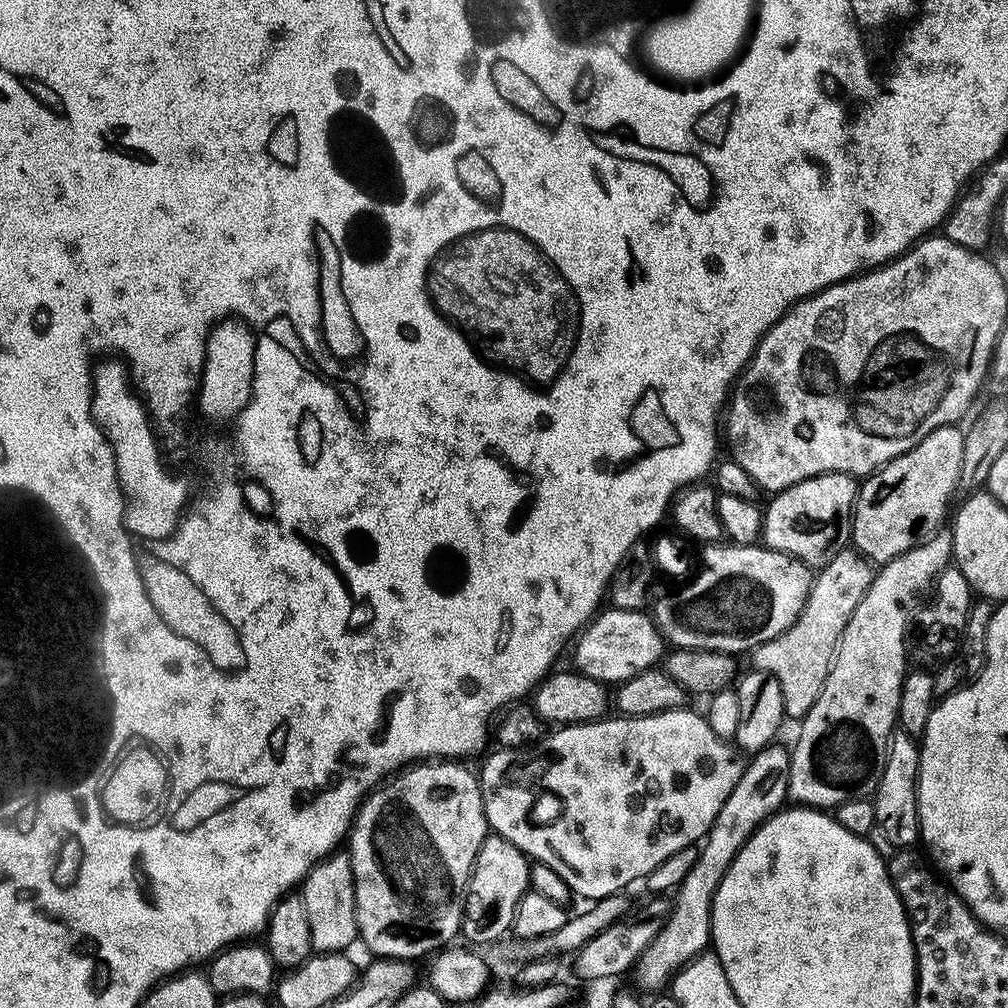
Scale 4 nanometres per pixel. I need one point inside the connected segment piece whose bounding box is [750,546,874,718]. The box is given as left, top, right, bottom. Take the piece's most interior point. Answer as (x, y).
(801, 657)

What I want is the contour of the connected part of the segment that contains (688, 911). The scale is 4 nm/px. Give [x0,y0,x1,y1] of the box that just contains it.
[634,742,792,988]

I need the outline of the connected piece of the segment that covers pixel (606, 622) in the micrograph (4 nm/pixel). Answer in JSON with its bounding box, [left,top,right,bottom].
[573,606,666,684]

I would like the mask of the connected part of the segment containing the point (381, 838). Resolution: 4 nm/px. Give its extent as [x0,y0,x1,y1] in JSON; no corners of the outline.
[346,758,490,962]

